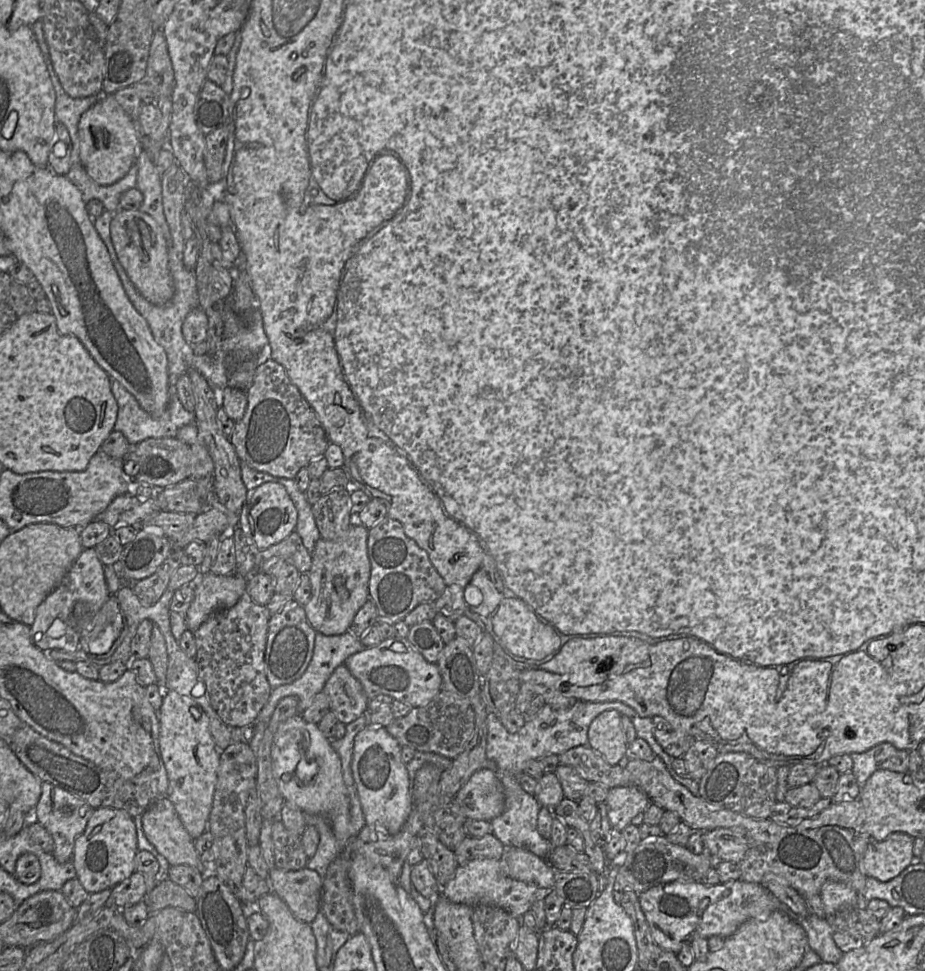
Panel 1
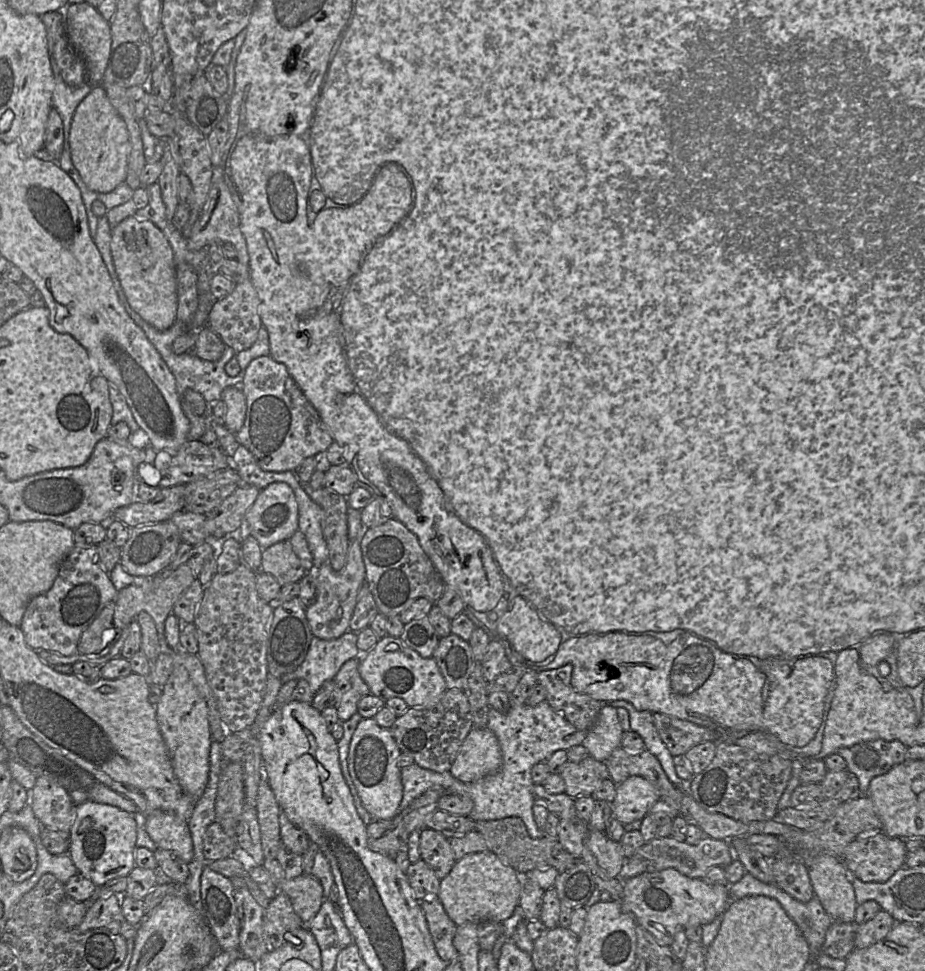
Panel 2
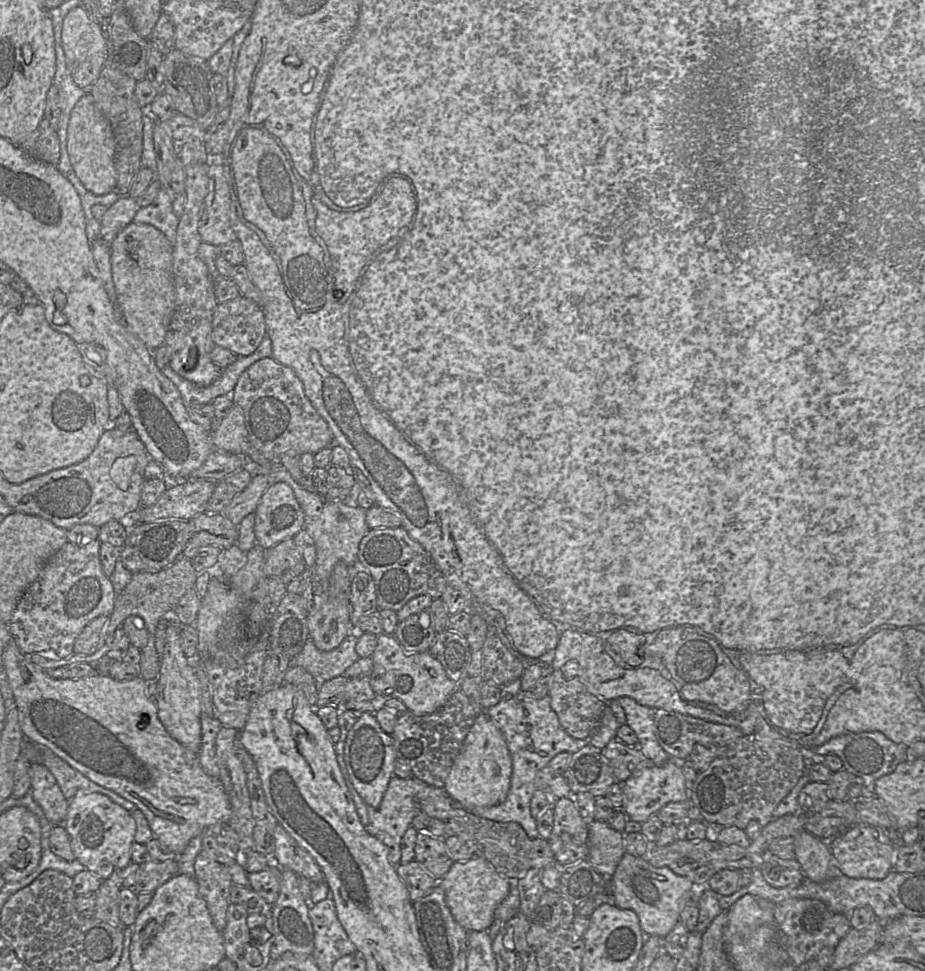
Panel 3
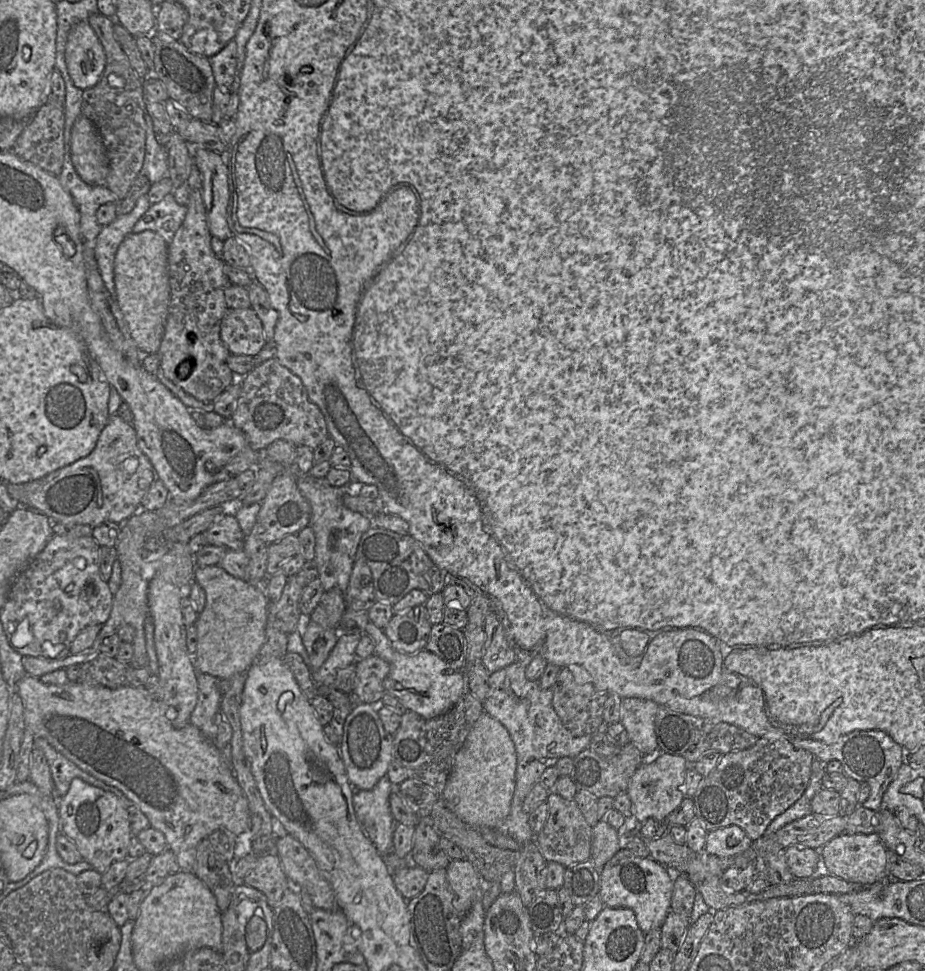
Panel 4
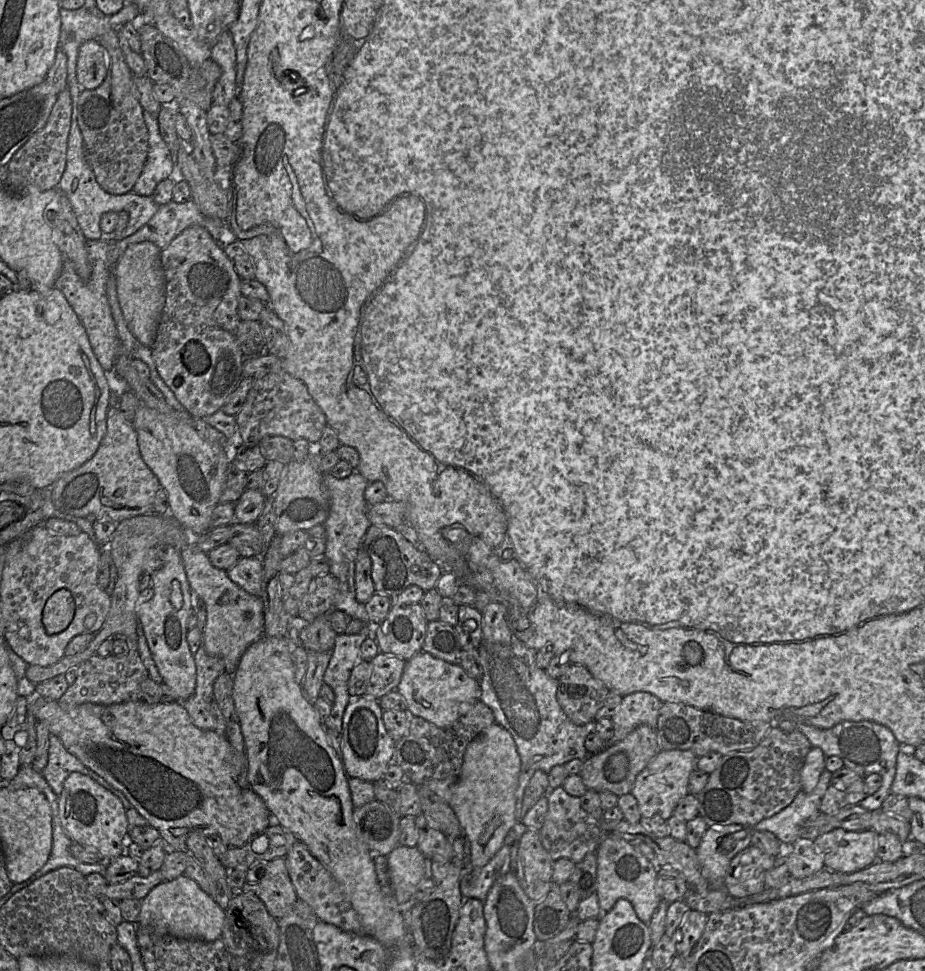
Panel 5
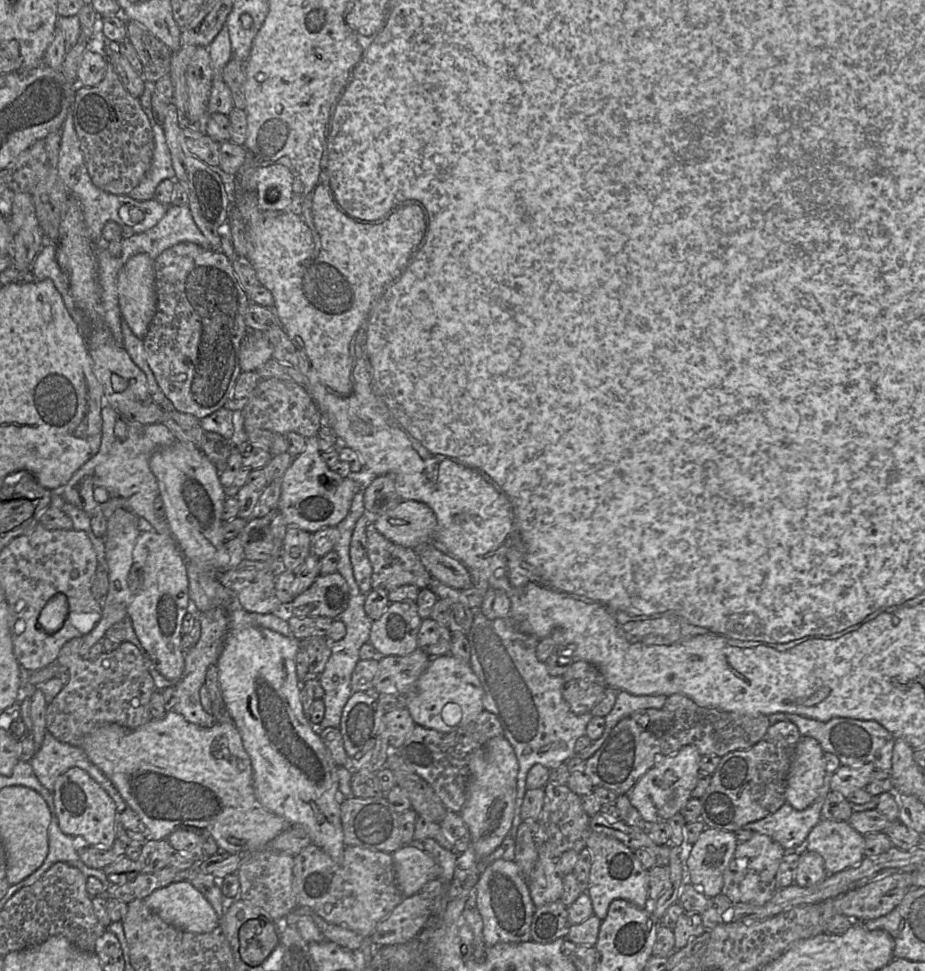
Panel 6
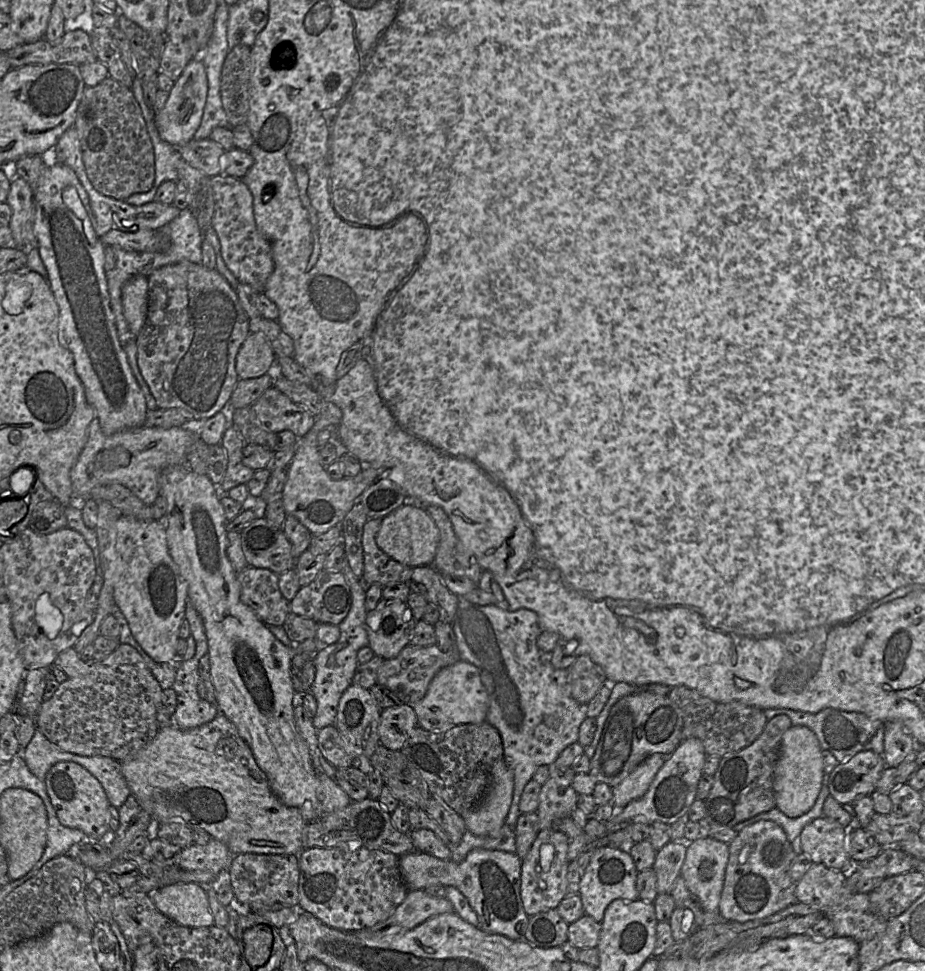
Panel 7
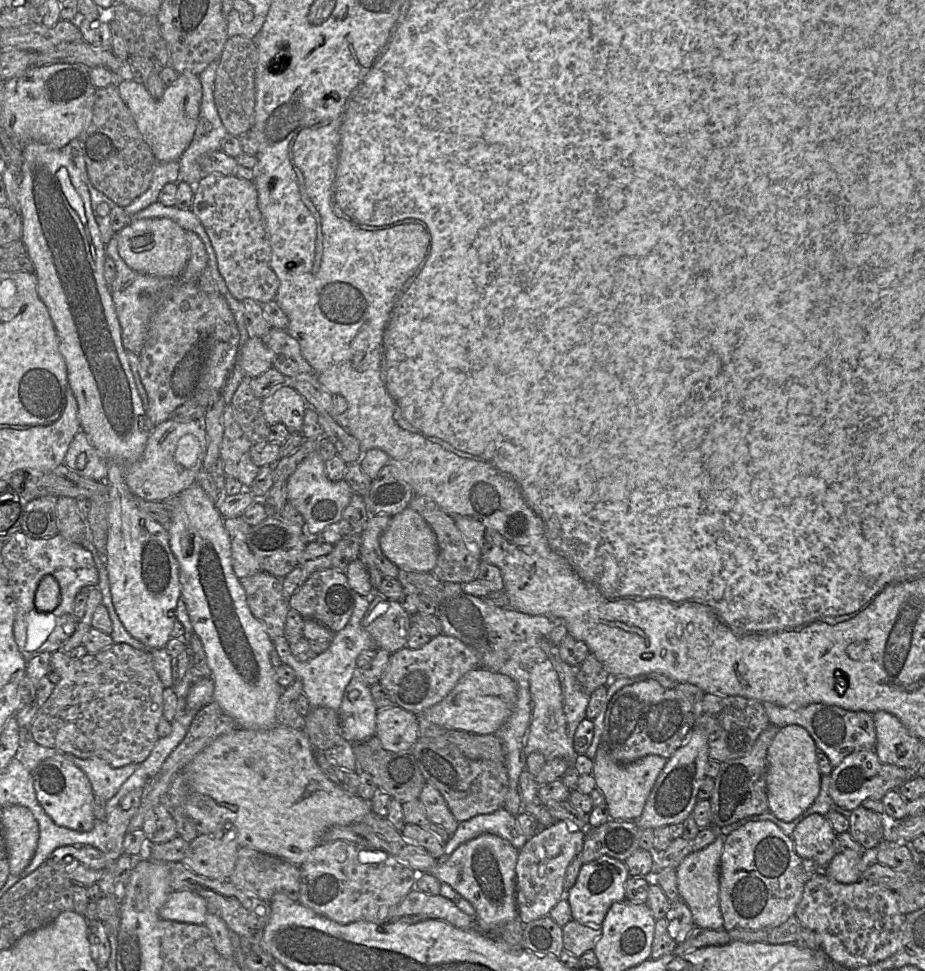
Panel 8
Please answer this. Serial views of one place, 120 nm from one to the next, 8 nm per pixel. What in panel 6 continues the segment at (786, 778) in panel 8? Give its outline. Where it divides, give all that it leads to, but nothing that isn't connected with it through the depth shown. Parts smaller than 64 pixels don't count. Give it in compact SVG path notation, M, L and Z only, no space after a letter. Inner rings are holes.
M801 735L788 774L786 803L799 811L809 807L819 794L825 773L824 750L820 743Z

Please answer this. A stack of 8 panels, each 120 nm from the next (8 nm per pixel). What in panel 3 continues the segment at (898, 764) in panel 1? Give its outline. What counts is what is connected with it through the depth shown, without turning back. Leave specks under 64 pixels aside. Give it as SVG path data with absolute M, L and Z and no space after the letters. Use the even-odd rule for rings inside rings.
M878 731L851 733L836 736L825 744L811 749L817 755L836 755L842 763L843 769L863 780L861 800L875 797L875 782L880 777L890 774L896 766L905 761L907 746L897 744Z

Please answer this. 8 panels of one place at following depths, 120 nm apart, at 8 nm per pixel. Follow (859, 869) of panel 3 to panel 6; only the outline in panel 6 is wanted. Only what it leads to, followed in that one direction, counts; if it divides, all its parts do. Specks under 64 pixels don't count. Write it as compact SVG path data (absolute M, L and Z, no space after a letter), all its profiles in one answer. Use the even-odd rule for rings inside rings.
M821 819L806 839L806 849L824 859L828 874L836 874L859 864L865 857L864 835L847 822Z

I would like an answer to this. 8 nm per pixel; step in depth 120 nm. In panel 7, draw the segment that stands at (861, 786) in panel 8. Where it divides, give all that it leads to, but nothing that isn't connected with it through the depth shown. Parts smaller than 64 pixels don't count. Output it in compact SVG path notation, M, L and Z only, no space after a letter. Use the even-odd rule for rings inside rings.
M871 750L857 753L848 761L838 763L830 773L830 795L840 804L846 804L872 794L885 767L881 754Z

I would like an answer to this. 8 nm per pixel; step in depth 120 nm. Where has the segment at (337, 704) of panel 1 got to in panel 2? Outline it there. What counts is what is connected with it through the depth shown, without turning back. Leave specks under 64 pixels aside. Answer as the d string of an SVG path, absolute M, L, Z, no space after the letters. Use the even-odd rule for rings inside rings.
M360 659L346 661L333 678L338 690L338 703L335 704L339 721L344 722L357 712L358 701L370 694L370 689L362 679L358 666Z

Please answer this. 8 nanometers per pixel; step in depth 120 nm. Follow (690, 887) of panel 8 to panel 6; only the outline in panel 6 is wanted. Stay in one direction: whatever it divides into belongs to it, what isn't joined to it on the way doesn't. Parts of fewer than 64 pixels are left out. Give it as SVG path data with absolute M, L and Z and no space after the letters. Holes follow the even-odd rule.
M705 828L697 841L692 845L690 855L686 861L689 883L708 897L720 894L725 870L733 858L738 843L735 832Z

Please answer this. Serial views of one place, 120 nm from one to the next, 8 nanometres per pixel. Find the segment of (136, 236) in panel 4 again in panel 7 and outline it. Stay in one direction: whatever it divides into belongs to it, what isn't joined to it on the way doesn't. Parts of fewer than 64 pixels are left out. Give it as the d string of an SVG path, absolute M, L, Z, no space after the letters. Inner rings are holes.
M136 275L122 288L123 314L136 337L143 328L148 312L148 277Z

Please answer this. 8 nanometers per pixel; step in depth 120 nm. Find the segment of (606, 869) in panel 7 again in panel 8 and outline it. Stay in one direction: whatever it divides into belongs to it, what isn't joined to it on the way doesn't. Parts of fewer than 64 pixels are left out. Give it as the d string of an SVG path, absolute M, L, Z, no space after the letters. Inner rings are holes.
M601 856L583 864L575 884L566 891L564 897L569 903L572 920L588 926L601 927L612 904L625 900L625 883L629 877L625 862L609 856Z

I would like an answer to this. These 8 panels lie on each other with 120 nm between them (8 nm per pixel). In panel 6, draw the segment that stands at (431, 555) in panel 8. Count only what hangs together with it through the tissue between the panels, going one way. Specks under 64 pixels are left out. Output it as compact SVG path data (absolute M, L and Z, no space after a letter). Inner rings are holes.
M402 501L382 515L371 517L377 531L400 546L414 549L420 544L435 541L436 515L423 502Z

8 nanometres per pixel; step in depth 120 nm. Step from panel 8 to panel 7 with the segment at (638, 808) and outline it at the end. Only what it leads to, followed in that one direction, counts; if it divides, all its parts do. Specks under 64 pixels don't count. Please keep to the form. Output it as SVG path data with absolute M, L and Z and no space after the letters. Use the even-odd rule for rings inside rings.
M659 753L649 756L621 783L612 788L612 803L616 809L623 809L628 803L641 798L646 793L668 756Z

